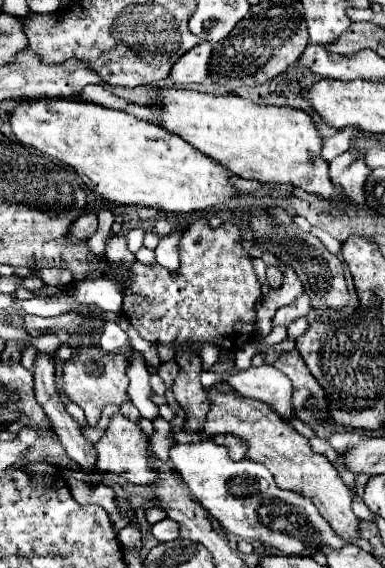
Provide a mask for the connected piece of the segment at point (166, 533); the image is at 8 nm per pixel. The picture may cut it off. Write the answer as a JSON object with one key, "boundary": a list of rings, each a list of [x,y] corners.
{"boundary":[[[163,518],[161,522],[149,526],[149,532],[159,540],[159,542],[169,542],[169,540],[177,540],[179,538],[179,526],[175,526],[173,520]]]}

